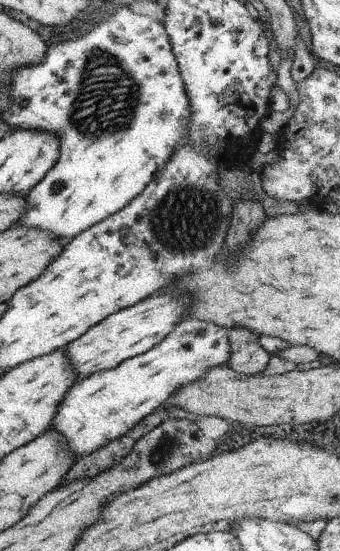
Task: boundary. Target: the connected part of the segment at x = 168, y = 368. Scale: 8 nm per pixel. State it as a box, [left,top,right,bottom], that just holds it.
[49,318,231,461]

